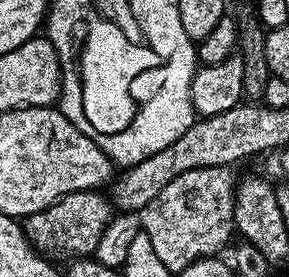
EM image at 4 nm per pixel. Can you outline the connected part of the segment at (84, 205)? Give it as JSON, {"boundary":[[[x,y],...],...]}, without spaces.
{"boundary":[[[80,190],[71,192],[63,196],[60,202],[29,215],[24,219],[23,229],[30,246],[42,255],[89,256],[94,253],[114,214],[114,207],[104,193],[97,190]]]}

